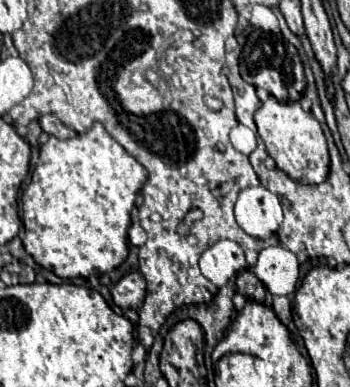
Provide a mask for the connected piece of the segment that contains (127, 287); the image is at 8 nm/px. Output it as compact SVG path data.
M132 271L124 275L114 287L112 287L112 299L118 307L128 307L128 309L140 309L146 297L146 281L142 273Z

